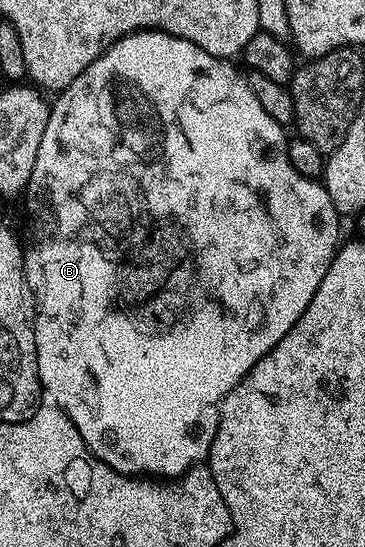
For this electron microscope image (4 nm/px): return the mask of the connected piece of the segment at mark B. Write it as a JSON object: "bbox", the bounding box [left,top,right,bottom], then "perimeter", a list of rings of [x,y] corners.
{"bbox":[23,29,341,479],"perimeter":[[[148,29],[148,30],[146,30],[146,31],[137,31],[137,32],[135,32],[135,34],[134,34],[134,35],[127,35],[127,36],[125,36],[125,38],[124,38],[124,39],[118,39],[118,40],[117,40],[117,41],[116,41],[116,42],[115,42],[115,43],[114,43],[114,45],[112,45],[112,46],[111,46],[111,48],[110,48],[110,49],[108,49],[108,50],[107,50],[107,52],[106,52],[106,53],[105,53],[105,54],[103,54],[103,55],[102,55],[102,56],[101,56],[101,57],[97,57],[97,61],[93,61],[93,65],[89,65],[89,69],[85,69],[85,73],[81,73],[81,77],[77,77],[77,78],[76,78],[76,79],[74,79],[74,81],[73,81],[73,82],[71,82],[71,84],[70,84],[70,85],[69,85],[69,86],[67,86],[67,87],[66,87],[66,88],[65,88],[65,90],[64,90],[64,91],[61,91],[61,92],[58,92],[58,95],[57,95],[57,98],[56,98],[56,99],[59,99],[59,100],[57,100],[57,101],[56,101],[56,103],[54,103],[54,102],[52,102],[52,103],[51,103],[51,104],[50,104],[50,107],[49,107],[49,121],[48,121],[48,122],[47,122],[47,124],[46,124],[46,125],[45,125],[45,137],[41,137],[41,145],[40,145],[40,146],[39,146],[39,148],[38,148],[38,149],[37,149],[37,161],[36,161],[36,162],[35,162],[35,164],[34,164],[34,165],[33,165],[33,173],[32,173],[32,174],[31,174],[31,180],[29,180],[29,182],[27,182],[27,190],[26,190],[26,192],[25,192],[25,200],[26,200],[26,199],[27,199],[27,215],[28,215],[28,219],[27,219],[27,223],[28,223],[28,225],[29,225],[29,226],[31,226],[31,244],[30,244],[30,243],[29,243],[29,242],[28,242],[28,243],[27,243],[27,244],[26,244],[26,247],[25,247],[25,254],[24,254],[24,256],[23,256],[23,274],[24,274],[24,276],[25,276],[25,287],[26,287],[26,290],[27,290],[27,291],[28,291],[28,292],[31,292],[31,291],[35,291],[35,311],[34,311],[34,307],[33,307],[33,330],[34,330],[34,333],[35,333],[35,356],[36,356],[36,357],[37,357],[37,358],[38,358],[38,359],[39,359],[39,381],[40,381],[40,384],[42,384],[42,385],[44,385],[44,387],[46,387],[46,388],[52,388],[52,389],[53,389],[53,392],[54,392],[54,396],[55,396],[55,398],[56,398],[56,399],[58,399],[58,400],[59,400],[59,402],[60,402],[60,403],[63,403],[63,405],[64,405],[64,406],[65,406],[65,407],[66,407],[66,410],[67,410],[67,412],[70,412],[70,415],[72,415],[72,416],[73,416],[73,418],[74,418],[74,419],[75,419],[75,422],[77,422],[77,423],[78,423],[78,432],[80,432],[80,433],[81,433],[81,434],[82,434],[82,436],[84,436],[84,437],[85,437],[85,438],[86,438],[86,439],[87,439],[87,444],[88,444],[88,445],[89,445],[89,446],[90,446],[90,448],[95,448],[95,451],[98,451],[98,453],[99,453],[99,455],[102,455],[102,456],[103,456],[103,457],[104,457],[104,458],[105,458],[105,459],[108,459],[108,460],[109,460],[109,461],[113,461],[113,465],[114,465],[114,466],[115,466],[115,467],[116,467],[116,466],[117,466],[117,465],[121,465],[121,464],[122,464],[122,463],[124,463],[124,464],[125,464],[125,465],[137,465],[137,469],[133,469],[133,477],[137,477],[137,476],[140,476],[140,475],[146,475],[146,476],[149,476],[149,477],[158,477],[158,476],[157,476],[157,475],[159,475],[159,476],[161,476],[161,477],[165,477],[165,478],[164,478],[164,479],[177,479],[177,478],[180,478],[180,477],[181,477],[181,476],[182,476],[182,475],[183,475],[183,474],[184,474],[184,472],[186,472],[186,471],[187,471],[187,470],[188,470],[188,469],[189,469],[189,468],[191,468],[191,467],[198,467],[198,466],[200,466],[200,464],[202,464],[202,463],[203,463],[203,462],[204,462],[204,460],[206,460],[206,459],[207,459],[207,458],[208,458],[208,455],[209,455],[209,452],[210,452],[210,449],[211,449],[211,442],[212,442],[212,441],[213,441],[213,437],[214,437],[214,436],[215,436],[215,434],[216,434],[216,433],[217,433],[217,429],[218,429],[218,428],[219,428],[219,404],[220,404],[220,403],[222,403],[222,401],[223,401],[223,399],[224,399],[224,398],[225,398],[225,397],[226,397],[226,396],[227,396],[227,395],[228,395],[228,394],[229,394],[229,393],[230,393],[230,392],[231,392],[231,390],[232,390],[232,389],[234,389],[234,388],[235,388],[235,386],[237,386],[237,385],[238,385],[238,383],[239,383],[239,382],[241,382],[241,380],[243,380],[243,379],[244,379],[244,377],[245,377],[245,376],[246,376],[246,375],[247,375],[247,374],[248,374],[248,373],[250,373],[250,371],[251,371],[251,370],[252,370],[252,369],[253,369],[253,365],[257,365],[257,361],[261,361],[261,357],[265,357],[265,356],[266,356],[266,355],[267,355],[267,354],[269,354],[269,352],[270,352],[270,351],[271,351],[271,350],[272,350],[272,349],[273,349],[273,345],[277,345],[277,341],[281,341],[281,337],[285,337],[285,333],[289,333],[289,329],[293,329],[293,325],[294,325],[294,324],[295,324],[295,322],[296,322],[296,321],[297,321],[297,320],[298,320],[298,319],[299,319],[299,318],[301,318],[301,316],[303,316],[303,314],[304,314],[304,313],[305,313],[305,309],[306,309],[306,308],[307,308],[307,306],[308,306],[308,305],[309,305],[309,301],[313,301],[313,293],[317,293],[317,285],[321,285],[321,277],[325,277],[325,273],[326,273],[326,272],[327,272],[327,270],[328,270],[328,269],[329,269],[329,265],[330,265],[330,264],[331,264],[331,259],[332,259],[332,258],[333,258],[333,257],[334,257],[334,255],[335,255],[335,252],[336,252],[336,250],[337,250],[337,248],[338,248],[338,247],[339,247],[339,246],[340,246],[340,243],[341,243],[341,238],[340,238],[340,239],[339,239],[339,222],[341,222],[341,216],[340,216],[340,214],[339,214],[339,212],[338,212],[338,211],[336,211],[336,210],[335,210],[335,206],[334,206],[334,205],[333,205],[333,201],[332,201],[332,200],[331,200],[331,198],[330,198],[330,197],[329,197],[329,193],[328,193],[328,192],[327,192],[327,189],[326,189],[326,187],[324,187],[324,186],[323,186],[323,184],[322,184],[322,182],[320,182],[320,180],[318,180],[318,179],[310,179],[310,178],[309,178],[309,177],[301,177],[301,173],[297,173],[297,169],[293,169],[293,165],[289,165],[289,161],[288,161],[288,160],[287,160],[287,140],[288,140],[288,136],[287,136],[287,135],[286,135],[286,134],[285,134],[285,128],[283,128],[283,126],[281,126],[281,125],[280,125],[280,124],[279,124],[279,123],[278,123],[278,122],[277,122],[277,121],[273,121],[273,117],[269,117],[269,113],[265,113],[265,109],[261,109],[261,101],[257,101],[257,97],[256,97],[256,96],[255,96],[255,94],[254,94],[254,93],[253,93],[253,89],[252,89],[252,88],[251,88],[251,84],[250,84],[250,82],[248,82],[248,80],[247,80],[247,79],[246,79],[246,78],[245,78],[245,75],[242,75],[242,73],[241,73],[241,72],[239,72],[239,71],[238,71],[238,69],[237,69],[237,68],[235,68],[235,67],[234,67],[234,65],[233,65],[233,64],[234,64],[234,62],[231,62],[231,61],[228,61],[228,60],[225,60],[225,59],[218,59],[218,58],[217,58],[217,57],[216,57],[216,55],[210,55],[210,54],[209,54],[209,53],[205,53],[205,49],[201,49],[201,48],[200,48],[200,47],[199,47],[199,46],[197,46],[197,44],[196,44],[196,43],[190,43],[190,42],[189,42],[189,41],[185,41],[185,40],[184,40],[184,39],[182,39],[182,38],[181,38],[181,37],[173,37],[173,36],[172,36],[172,35],[167,35],[167,34],[166,34],[166,33],[165,33],[165,32],[164,32],[164,31],[157,31],[157,30],[154,30],[154,29]]]}

